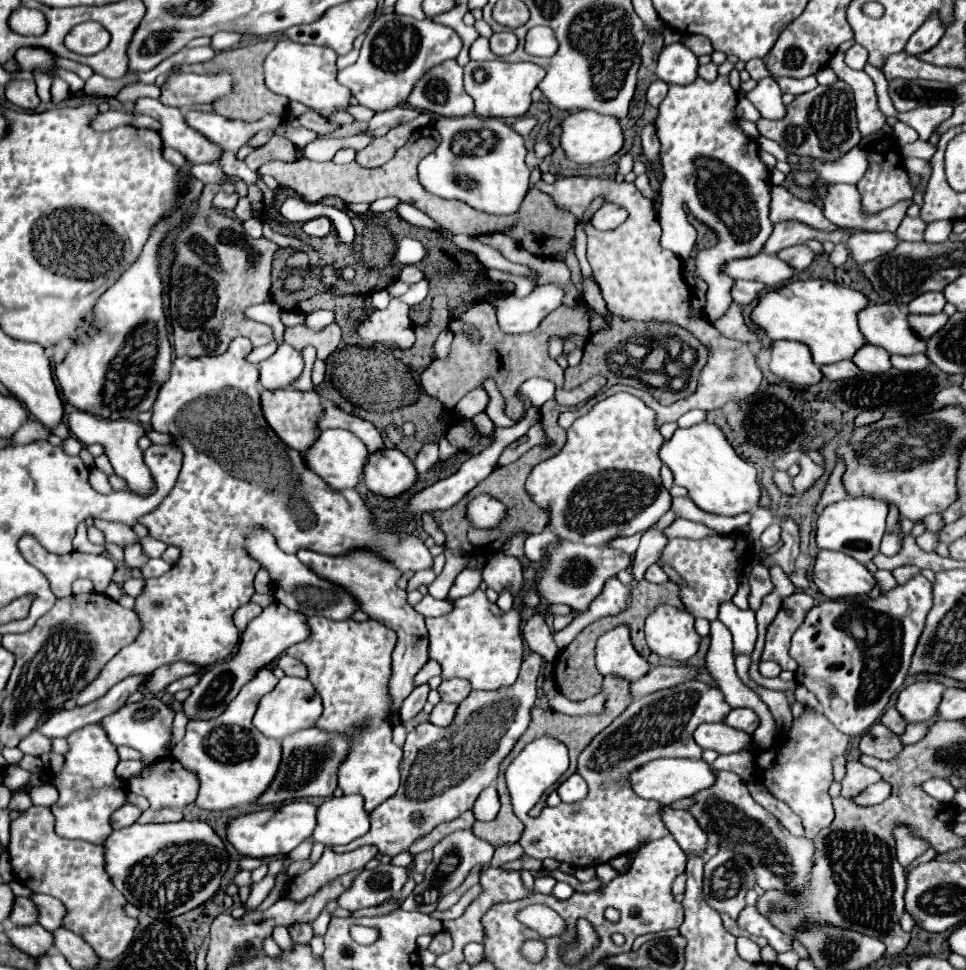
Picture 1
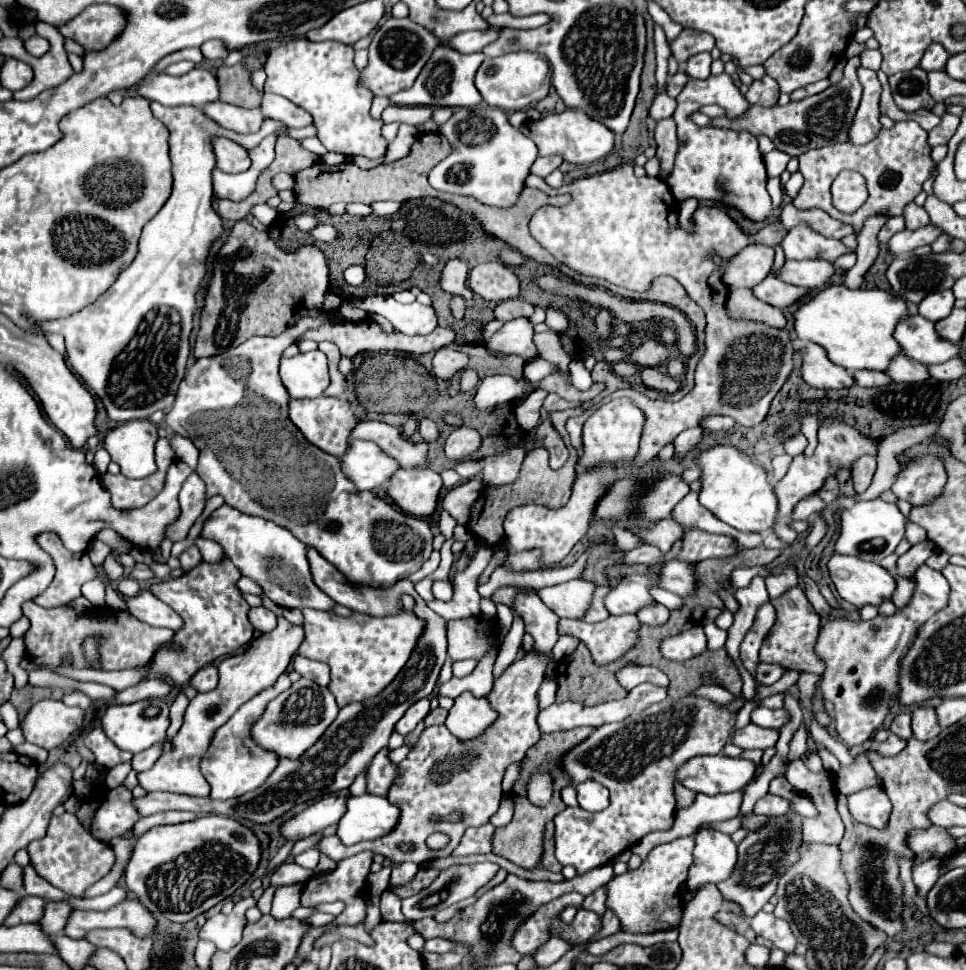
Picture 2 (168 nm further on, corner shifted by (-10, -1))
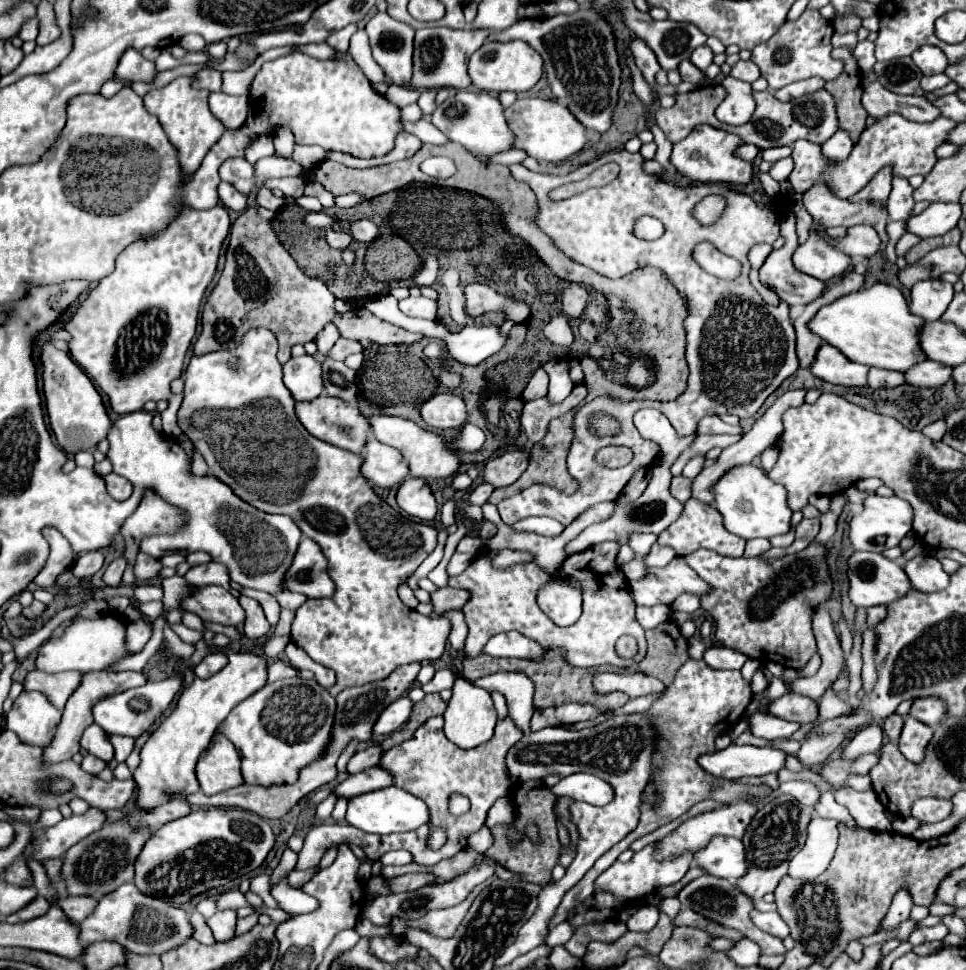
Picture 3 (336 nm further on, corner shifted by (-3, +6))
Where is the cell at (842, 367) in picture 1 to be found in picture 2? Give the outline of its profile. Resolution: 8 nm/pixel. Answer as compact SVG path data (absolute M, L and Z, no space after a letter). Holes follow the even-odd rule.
M854 371L854 383L860 385L860 387L874 387L874 385L886 385L890 383L890 377L882 371Z

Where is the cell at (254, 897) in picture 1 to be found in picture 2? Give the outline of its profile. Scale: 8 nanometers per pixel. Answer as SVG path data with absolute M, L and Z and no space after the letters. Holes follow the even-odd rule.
M252 897L248 899L240 899L232 913L224 915L224 913L218 913L214 917L210 917L204 927L200 929L200 939L204 941L210 941L216 945L216 949L220 951L230 951L242 937L242 929L246 925L246 909L254 907L256 901Z

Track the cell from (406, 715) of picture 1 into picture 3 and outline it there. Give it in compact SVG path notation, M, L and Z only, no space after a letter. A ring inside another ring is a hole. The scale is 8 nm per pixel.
M399 696L399 700L391 702L391 704L379 714L379 720L375 722L373 734L375 734L375 736L389 736L391 732L399 730L399 728L409 720L411 708L413 708L413 702L411 702L407 696Z

